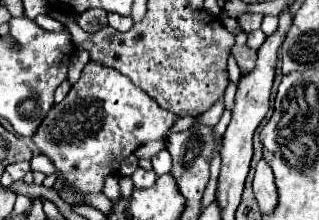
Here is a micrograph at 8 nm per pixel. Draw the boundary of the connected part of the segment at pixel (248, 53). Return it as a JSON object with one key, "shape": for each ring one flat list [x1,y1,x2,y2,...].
{"shape":[[233,46,233,50,231,50,233,54,235,54,235,58,237,58,237,64,239,64,239,68,241,68,241,74,245,72,245,68,253,68,255,66,255,58,257,58,257,52,255,50,251,50,249,46,243,46,243,48,239,48,239,46]]}

